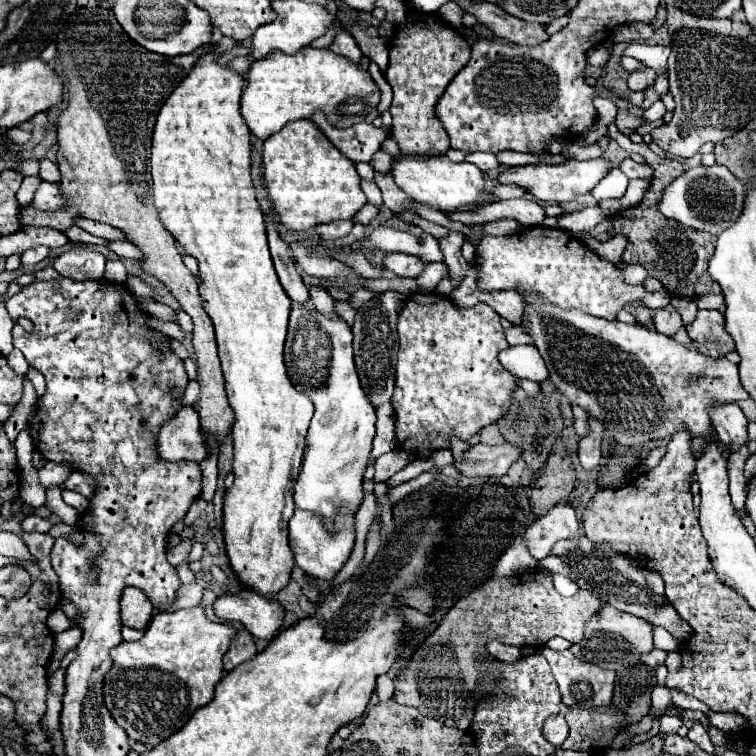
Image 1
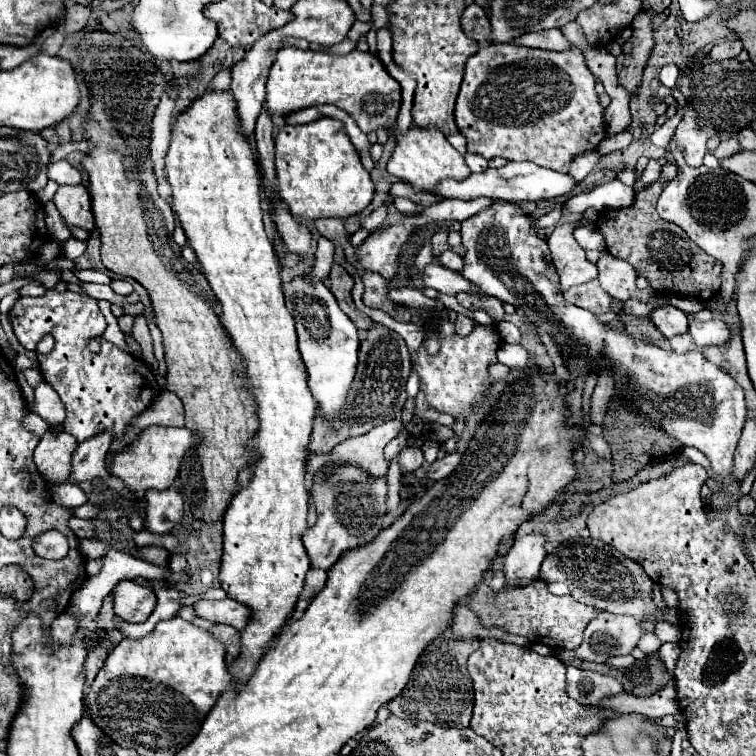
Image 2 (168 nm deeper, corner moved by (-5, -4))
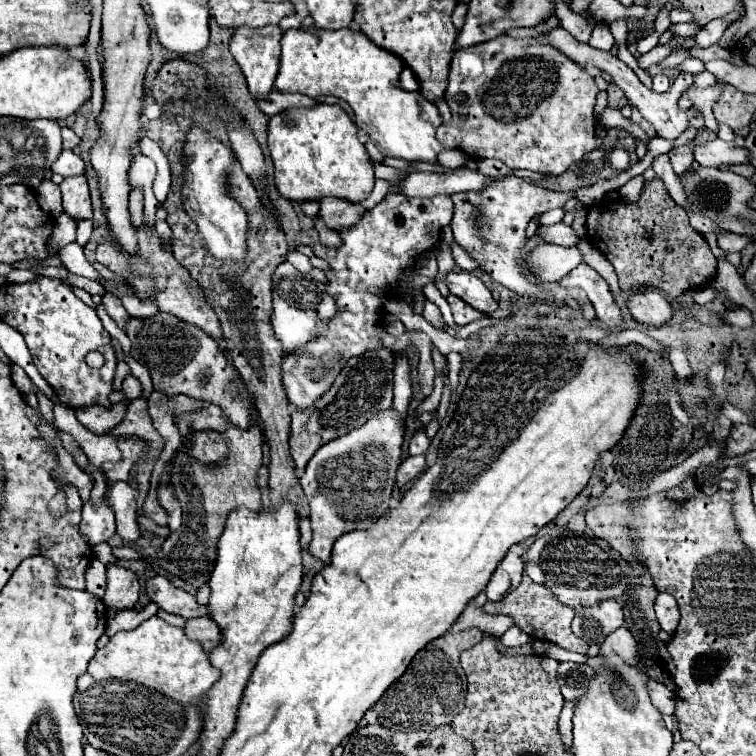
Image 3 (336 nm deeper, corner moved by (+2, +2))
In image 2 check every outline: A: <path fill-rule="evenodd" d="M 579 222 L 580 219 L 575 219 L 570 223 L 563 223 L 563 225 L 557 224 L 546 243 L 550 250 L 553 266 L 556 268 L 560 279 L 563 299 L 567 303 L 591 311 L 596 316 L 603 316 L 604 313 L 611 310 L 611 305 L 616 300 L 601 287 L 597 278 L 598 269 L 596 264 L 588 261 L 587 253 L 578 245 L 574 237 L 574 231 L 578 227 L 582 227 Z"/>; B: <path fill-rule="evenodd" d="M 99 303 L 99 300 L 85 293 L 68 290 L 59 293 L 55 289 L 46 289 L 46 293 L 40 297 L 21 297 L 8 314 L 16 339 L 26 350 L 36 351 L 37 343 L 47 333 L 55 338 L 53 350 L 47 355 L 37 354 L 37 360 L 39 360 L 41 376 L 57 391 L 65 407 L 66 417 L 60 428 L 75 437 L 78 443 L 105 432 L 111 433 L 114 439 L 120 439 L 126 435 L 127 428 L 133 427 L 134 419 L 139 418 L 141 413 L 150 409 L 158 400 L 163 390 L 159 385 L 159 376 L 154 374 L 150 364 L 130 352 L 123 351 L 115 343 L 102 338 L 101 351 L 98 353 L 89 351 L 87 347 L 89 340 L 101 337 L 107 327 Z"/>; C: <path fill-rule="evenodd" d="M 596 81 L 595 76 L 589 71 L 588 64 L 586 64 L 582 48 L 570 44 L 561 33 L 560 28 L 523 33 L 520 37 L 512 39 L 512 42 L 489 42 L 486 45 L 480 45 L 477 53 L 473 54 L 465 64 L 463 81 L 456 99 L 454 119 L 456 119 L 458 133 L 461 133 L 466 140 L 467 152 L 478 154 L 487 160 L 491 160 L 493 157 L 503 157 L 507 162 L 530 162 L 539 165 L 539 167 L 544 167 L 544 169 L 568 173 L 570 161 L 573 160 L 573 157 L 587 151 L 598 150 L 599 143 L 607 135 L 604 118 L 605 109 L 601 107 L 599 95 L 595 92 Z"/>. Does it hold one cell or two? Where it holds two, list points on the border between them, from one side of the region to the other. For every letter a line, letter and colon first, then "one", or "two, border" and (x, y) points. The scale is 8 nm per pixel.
A: two, border (596, 277), (579, 283), (562, 290)
B: one
C: two, border (512, 43), (553, 50), (563, 50), (570, 44)

